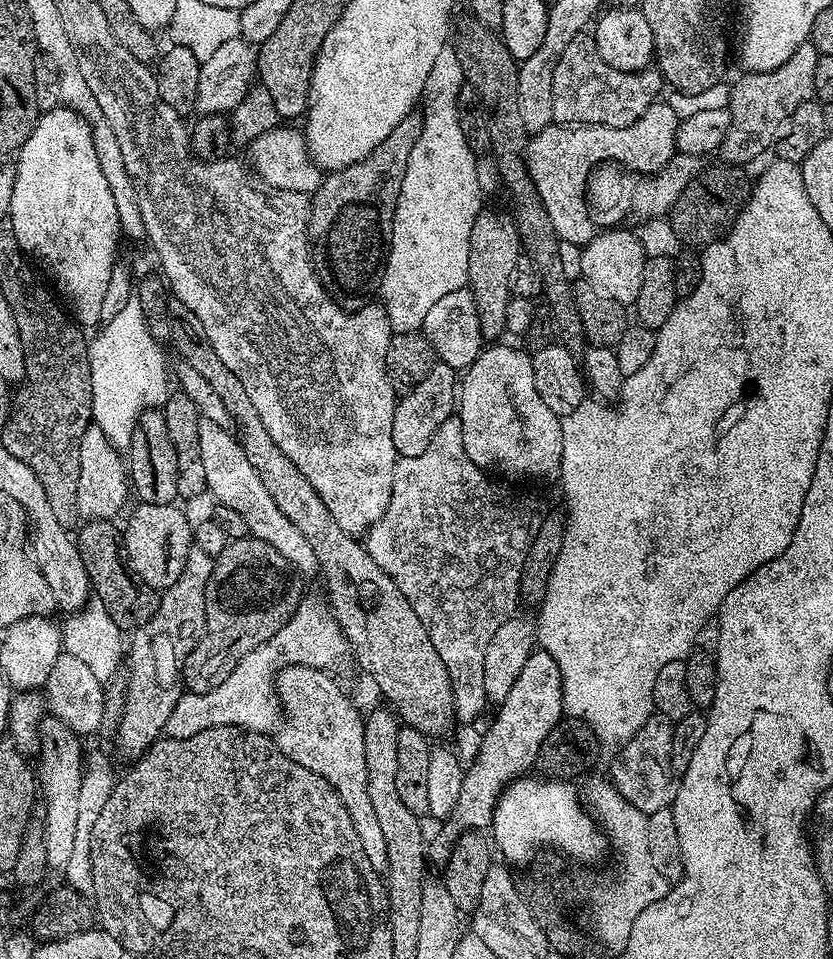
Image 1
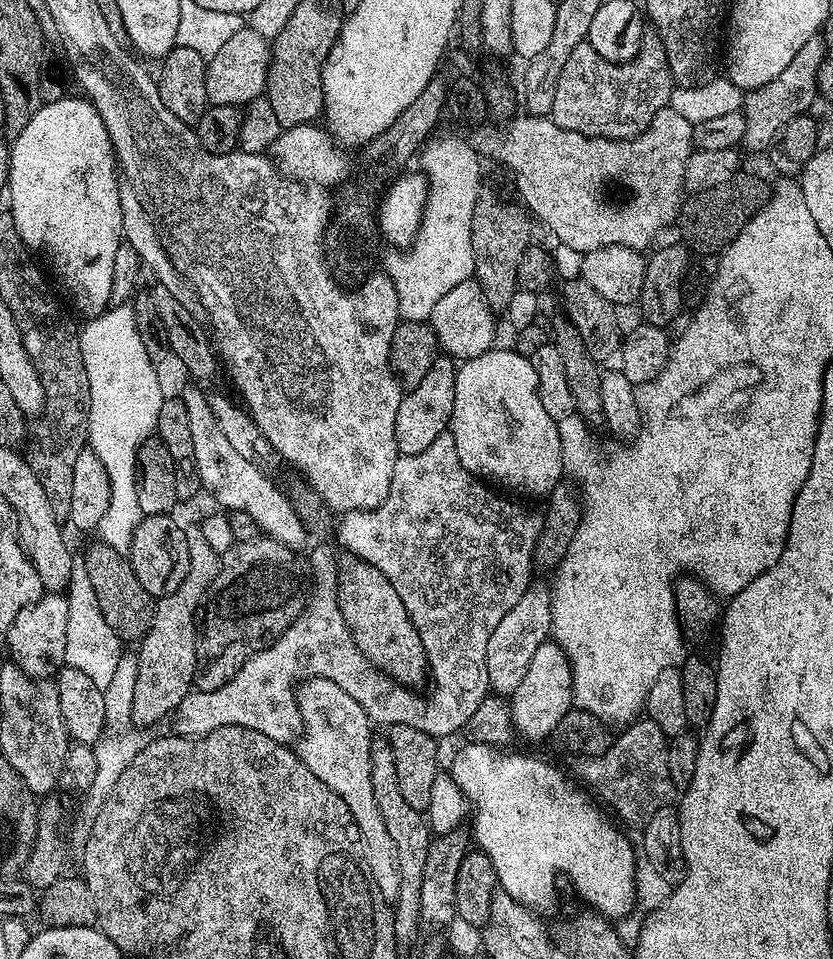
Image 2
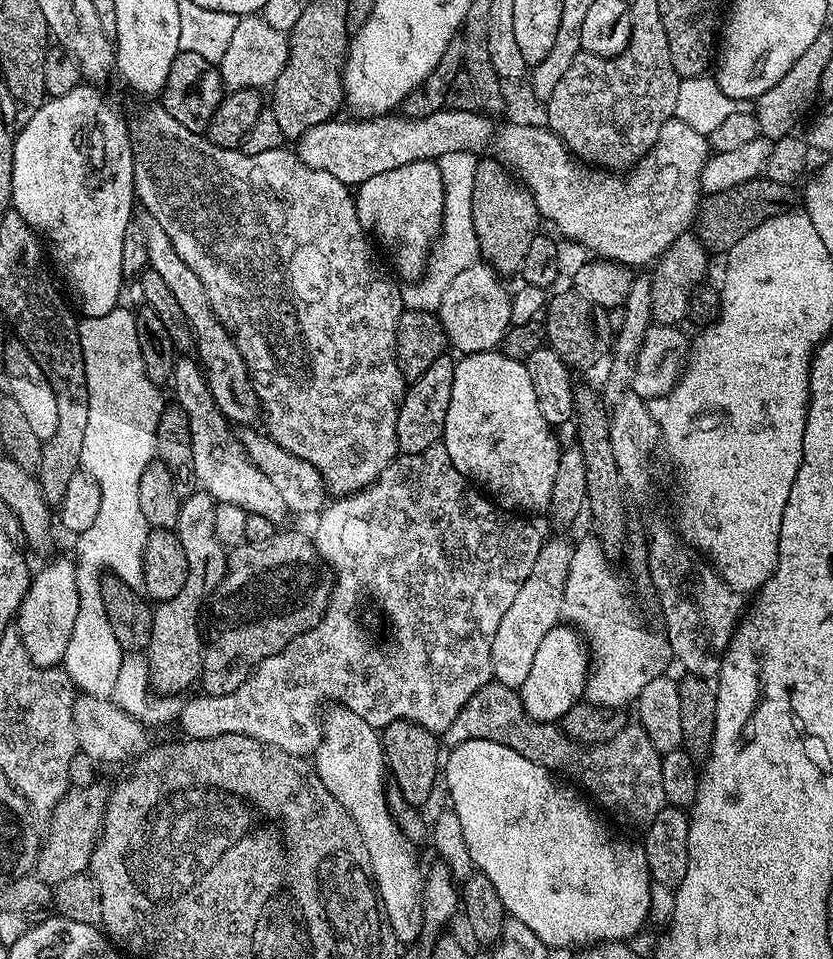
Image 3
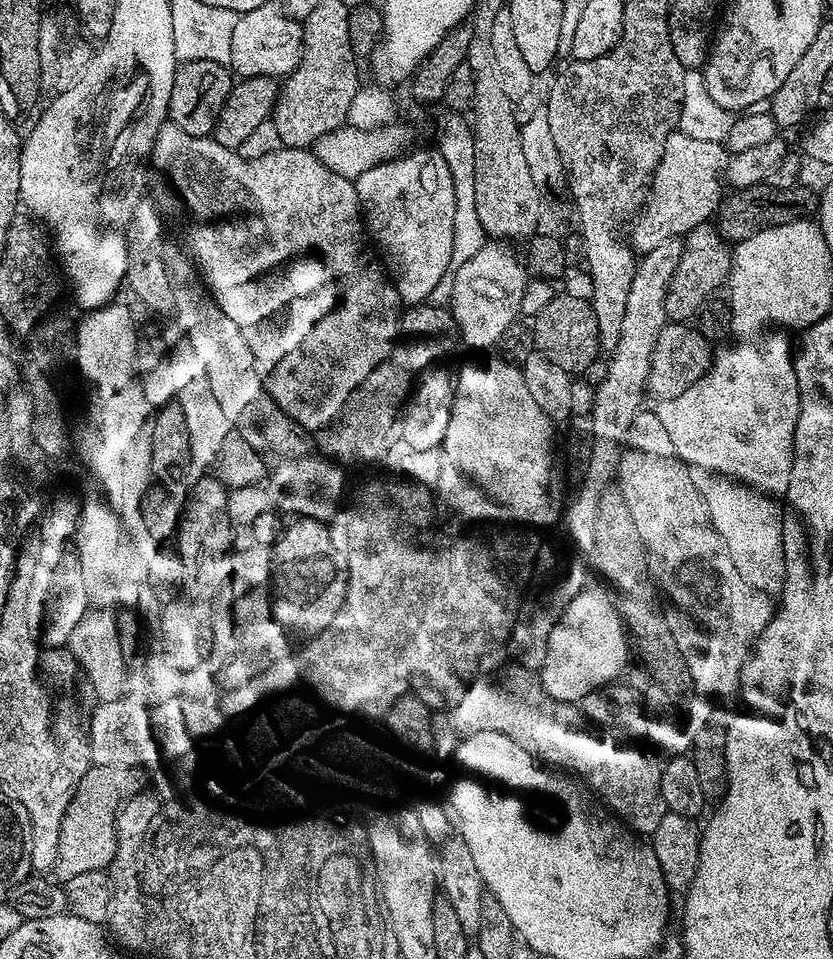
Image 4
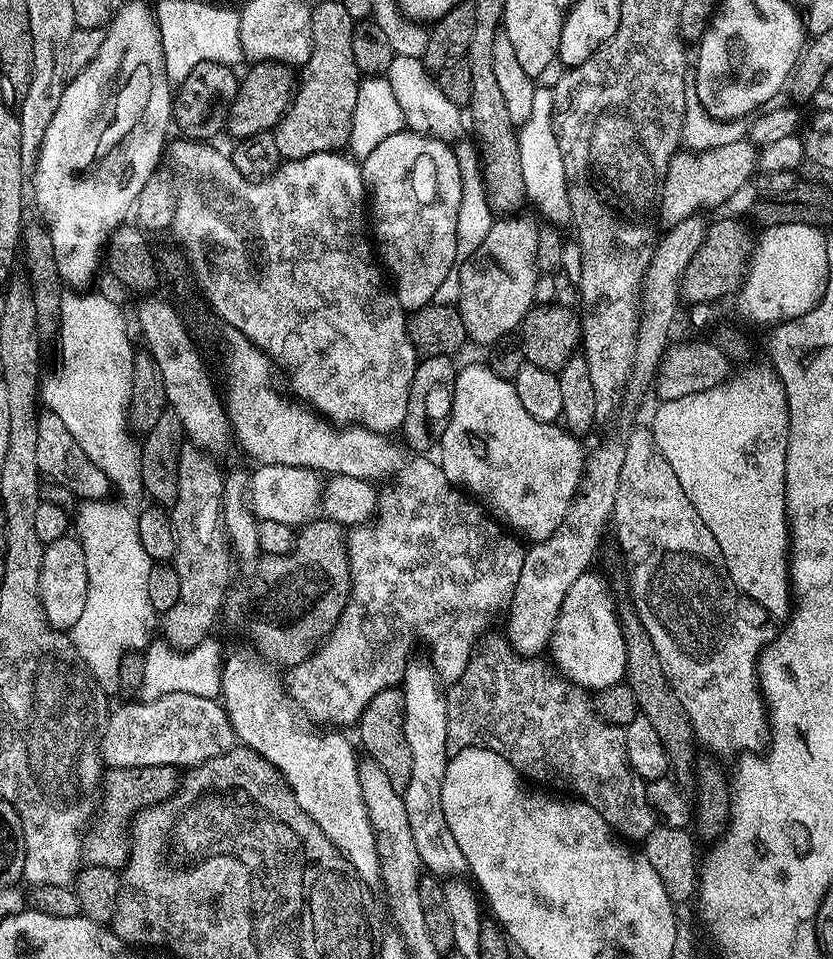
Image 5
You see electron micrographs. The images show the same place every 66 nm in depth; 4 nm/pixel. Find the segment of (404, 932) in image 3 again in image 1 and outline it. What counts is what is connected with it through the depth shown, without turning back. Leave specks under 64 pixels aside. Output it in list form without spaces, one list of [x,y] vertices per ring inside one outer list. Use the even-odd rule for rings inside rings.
[[[286,666],[276,678],[276,694],[280,700],[283,720],[275,729],[276,744],[298,766],[306,766],[306,770],[314,770],[342,798],[350,818],[354,822],[354,830],[358,830],[358,839],[362,842],[362,850],[366,850],[366,858],[370,858],[370,866],[384,874],[388,871],[388,843],[382,835],[382,826],[378,823],[378,814],[374,814],[374,806],[370,803],[370,790],[366,778],[366,746],[364,745],[364,716],[352,705],[352,700],[336,685],[335,675],[325,669],[314,669],[310,666]]]

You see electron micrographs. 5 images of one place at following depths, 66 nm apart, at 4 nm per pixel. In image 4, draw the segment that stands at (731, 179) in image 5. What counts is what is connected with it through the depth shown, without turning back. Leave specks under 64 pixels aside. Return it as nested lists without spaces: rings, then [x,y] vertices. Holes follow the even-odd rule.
[[[675,131],[666,138],[662,158],[652,174],[652,197],[643,201],[630,224],[628,236],[631,247],[640,254],[654,250],[669,238],[685,237],[690,229],[707,224],[717,215],[722,201],[722,177],[728,166],[729,151],[718,141],[690,138],[689,134]]]

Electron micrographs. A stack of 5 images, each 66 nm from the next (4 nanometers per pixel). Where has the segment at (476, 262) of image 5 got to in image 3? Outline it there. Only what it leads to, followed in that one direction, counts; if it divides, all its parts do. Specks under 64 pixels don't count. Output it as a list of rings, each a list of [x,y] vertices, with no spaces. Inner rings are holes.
[[[477,262],[466,270],[462,270],[462,274],[457,274],[450,282],[450,286],[446,286],[446,294],[442,294],[438,315],[449,345],[453,349],[456,347],[457,353],[493,351],[508,333],[512,324],[512,315],[510,314],[512,297],[509,289],[504,289],[500,283],[502,283],[501,277],[486,262]]]

